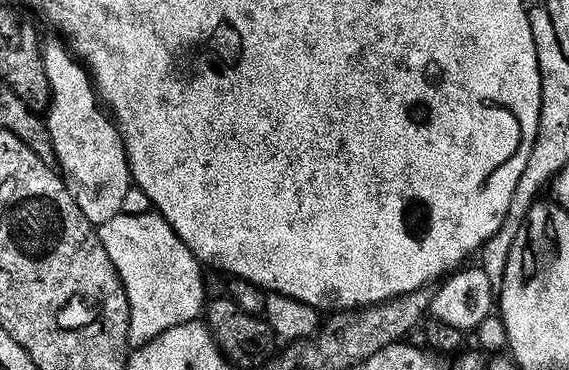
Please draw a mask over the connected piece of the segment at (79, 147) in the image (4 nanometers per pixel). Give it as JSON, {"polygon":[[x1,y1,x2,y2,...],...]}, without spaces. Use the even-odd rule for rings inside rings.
{"polygon":[[53,38,57,40,46,39,43,44,43,51,45,54,45,65,47,66,47,82,51,86,52,98,49,100,49,107,47,109,47,123,49,126,49,133,51,134,51,142,55,146,55,154,57,155,57,162,60,171,63,173,64,179,72,185,73,196,77,199,79,210,83,210,85,217,90,220,94,226,100,226,111,222,111,218,122,215,123,202,126,201,127,192,131,187,131,177,129,174,129,155,125,149,125,140,121,136,121,131,117,129,117,121,113,119,112,115,107,111,104,104,101,103,100,96,97,95,97,86,93,83,92,75,88,68,73,55,68,43,61,38]]}

